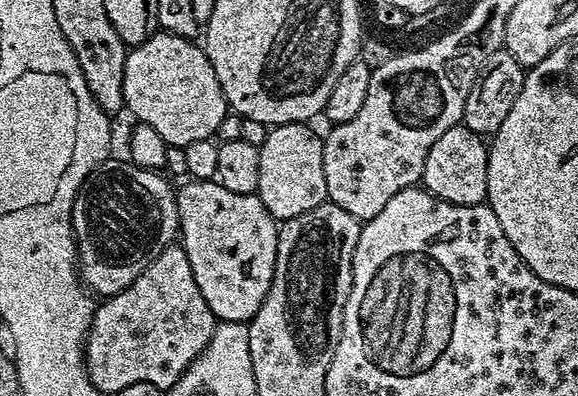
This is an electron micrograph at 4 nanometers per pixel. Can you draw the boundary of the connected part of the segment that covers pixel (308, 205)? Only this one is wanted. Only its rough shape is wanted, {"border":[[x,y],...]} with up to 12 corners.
{"border":[[275,125],[258,198],[279,223],[327,200],[323,138]]}

